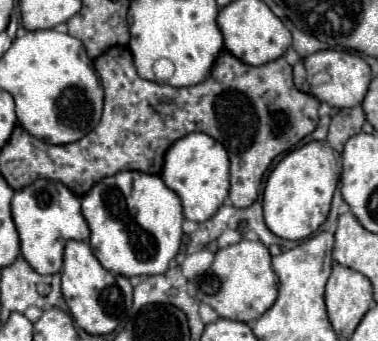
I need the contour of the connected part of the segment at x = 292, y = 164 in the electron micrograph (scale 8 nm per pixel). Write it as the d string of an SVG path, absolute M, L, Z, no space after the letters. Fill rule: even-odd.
M310 141L300 149L290 151L272 169L262 197L264 221L268 229L282 239L306 239L328 217L330 201L338 185L338 161L328 141Z

